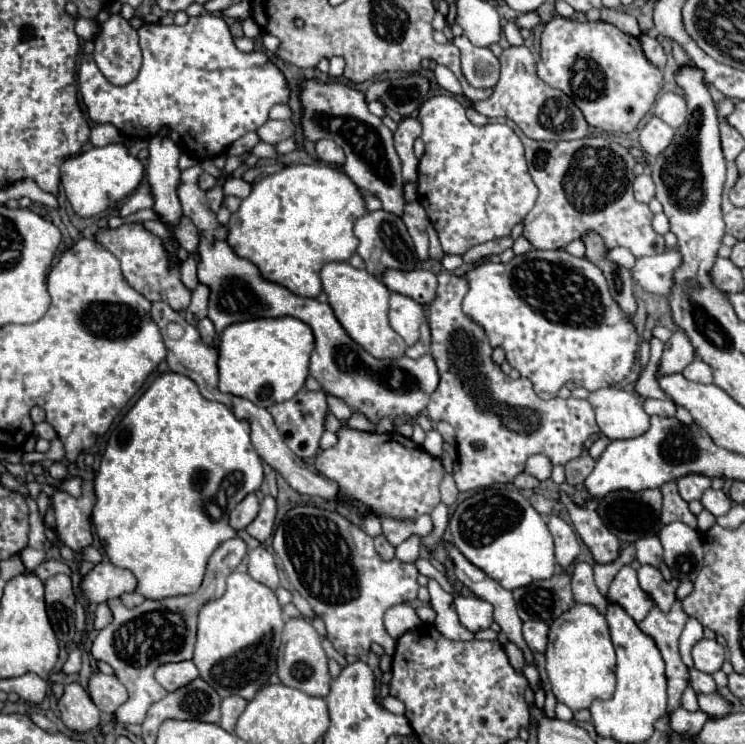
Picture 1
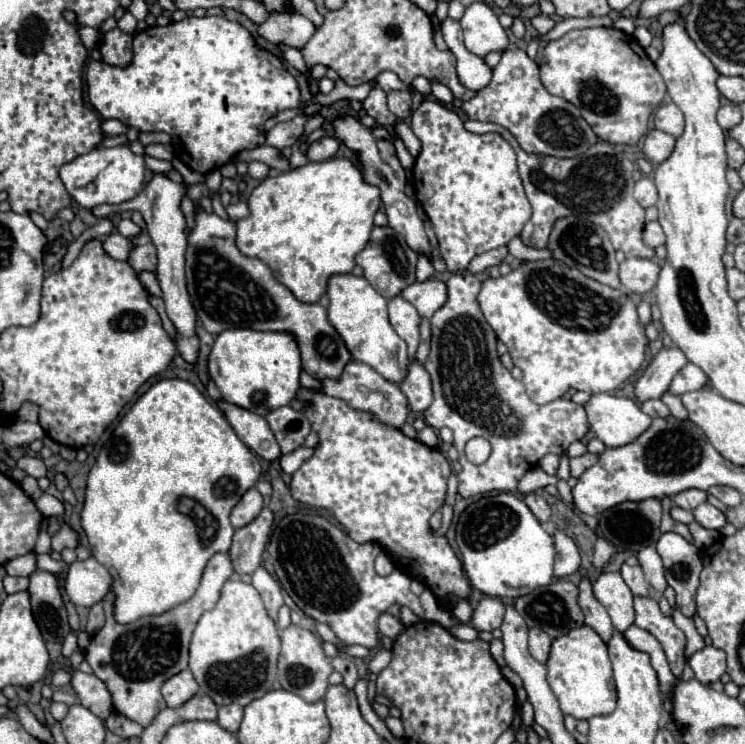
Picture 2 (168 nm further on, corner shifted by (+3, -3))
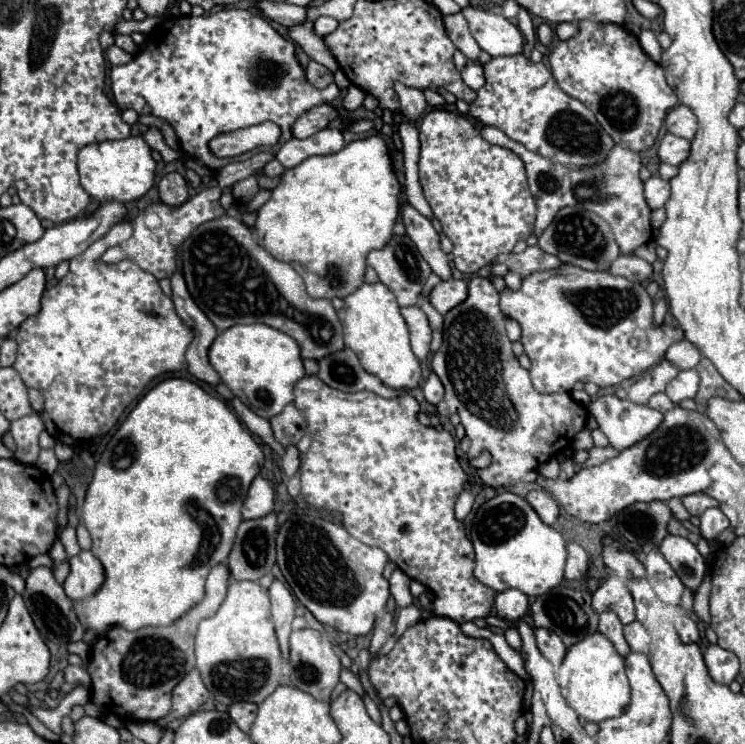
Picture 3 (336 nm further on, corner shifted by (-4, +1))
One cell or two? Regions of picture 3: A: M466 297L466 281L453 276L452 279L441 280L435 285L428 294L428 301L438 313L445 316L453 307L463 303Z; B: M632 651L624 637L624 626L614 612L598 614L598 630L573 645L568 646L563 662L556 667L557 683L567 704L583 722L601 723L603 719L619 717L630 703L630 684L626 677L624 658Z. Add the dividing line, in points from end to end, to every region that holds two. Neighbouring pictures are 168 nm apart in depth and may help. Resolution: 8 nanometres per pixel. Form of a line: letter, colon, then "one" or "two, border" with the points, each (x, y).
A: one
B: two, border (596, 631), (600, 632), (624, 657)

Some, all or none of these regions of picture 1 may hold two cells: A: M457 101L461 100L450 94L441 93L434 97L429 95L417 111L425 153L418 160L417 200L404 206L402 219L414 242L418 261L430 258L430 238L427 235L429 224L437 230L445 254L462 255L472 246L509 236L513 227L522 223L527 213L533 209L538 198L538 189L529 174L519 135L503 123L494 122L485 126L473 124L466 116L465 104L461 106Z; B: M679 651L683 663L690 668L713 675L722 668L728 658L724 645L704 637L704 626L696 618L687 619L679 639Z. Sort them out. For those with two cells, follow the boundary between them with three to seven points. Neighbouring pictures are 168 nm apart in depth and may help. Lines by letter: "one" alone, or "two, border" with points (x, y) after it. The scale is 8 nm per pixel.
A: two, border (415, 201), (422, 207), (430, 223)
B: two, border (704, 637), (691, 649), (694, 666)

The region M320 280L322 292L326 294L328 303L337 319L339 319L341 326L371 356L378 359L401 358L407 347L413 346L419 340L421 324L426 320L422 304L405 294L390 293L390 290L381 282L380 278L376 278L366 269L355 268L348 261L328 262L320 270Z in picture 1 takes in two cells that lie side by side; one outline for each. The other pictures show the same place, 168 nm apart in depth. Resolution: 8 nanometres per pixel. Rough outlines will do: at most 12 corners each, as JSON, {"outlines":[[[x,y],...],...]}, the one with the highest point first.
{"outlines":[[[328,262],[322,292],[347,334],[378,359],[407,344],[390,290],[366,269]],[[390,293],[389,325],[407,346],[419,340],[422,304]]]}

